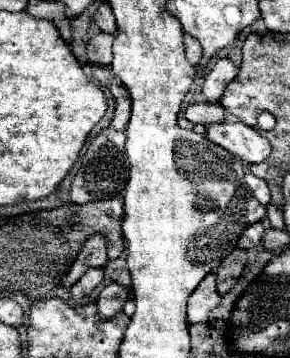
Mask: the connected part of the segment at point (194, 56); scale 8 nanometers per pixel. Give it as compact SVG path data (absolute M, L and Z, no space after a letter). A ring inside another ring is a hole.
M184 36L184 46L186 46L186 58L188 58L188 62L192 64L192 66L196 66L198 62L200 62L200 56L202 56L202 46L200 46L200 42L196 40L196 38L192 38L192 36Z

